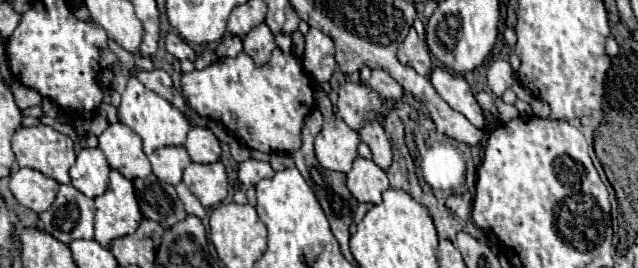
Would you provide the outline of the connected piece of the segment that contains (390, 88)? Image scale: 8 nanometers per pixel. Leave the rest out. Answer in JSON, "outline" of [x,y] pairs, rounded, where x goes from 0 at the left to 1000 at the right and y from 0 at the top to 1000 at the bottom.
{"outline":[[[585,261],[578,291],[578,321],[597,358],[597,366],[629,366],[632,358],[632,321],[622,313],[607,269],[600,261]]]}

